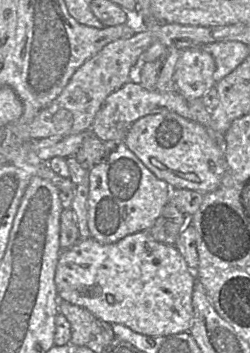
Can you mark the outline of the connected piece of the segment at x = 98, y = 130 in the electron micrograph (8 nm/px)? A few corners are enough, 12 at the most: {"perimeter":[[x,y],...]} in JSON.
{"perimeter":[[129,81],[105,99],[91,131],[124,141],[134,122],[163,111],[192,121],[176,90]]}

